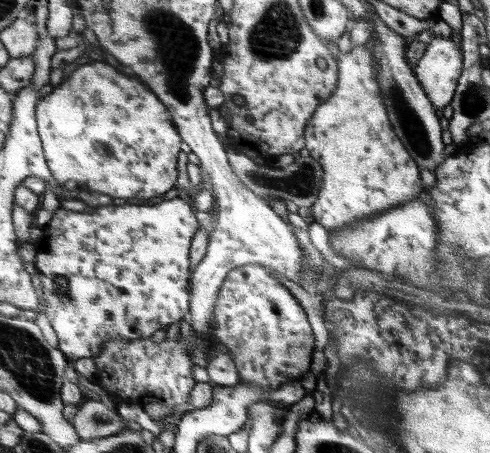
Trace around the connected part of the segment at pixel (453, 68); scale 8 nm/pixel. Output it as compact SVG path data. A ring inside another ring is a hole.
M452 35L440 39L434 37L417 62L416 76L431 97L431 103L440 110L453 102L454 88L463 72L460 50L452 42Z

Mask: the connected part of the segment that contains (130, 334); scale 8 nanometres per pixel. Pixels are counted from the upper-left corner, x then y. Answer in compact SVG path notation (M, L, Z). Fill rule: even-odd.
M182 194L176 199L171 200L146 200L150 204L128 204L128 206L106 206L100 208L96 212L72 212L60 207L54 214L56 218L52 218L51 222L42 228L43 235L34 243L39 256L36 259L35 266L38 270L39 278L45 288L45 300L42 300L42 311L44 311L51 320L50 324L57 330L59 334L61 345L59 346L66 355L72 360L82 358L98 357L103 354L103 350L107 348L107 344L113 340L138 340L139 338L146 339L152 338L156 332L167 329L170 324L182 322L188 314L191 313L192 302L192 288L191 280L194 275L192 273L192 255L191 250L193 247L193 240L196 233L200 230L203 224L200 222L197 213L192 208L193 203L190 195ZM56 276L64 276L69 281L69 295L64 297L54 296L53 280Z

